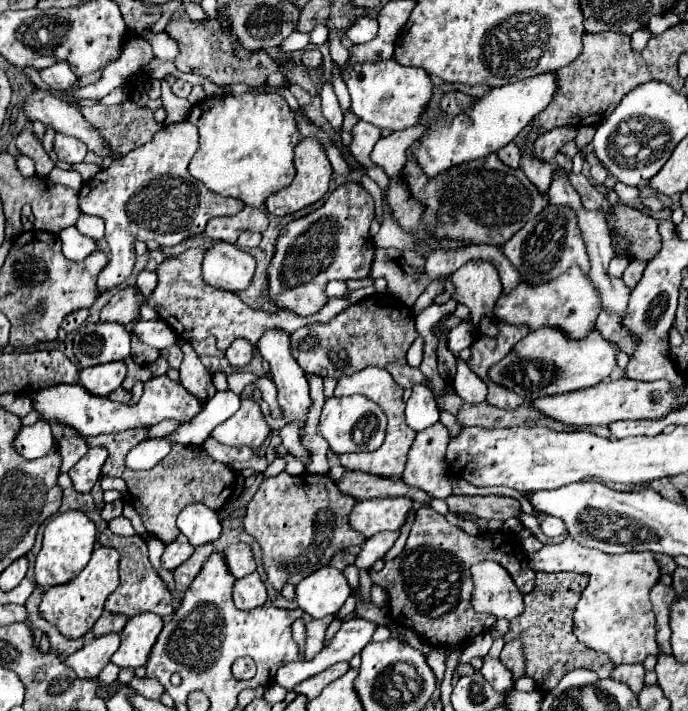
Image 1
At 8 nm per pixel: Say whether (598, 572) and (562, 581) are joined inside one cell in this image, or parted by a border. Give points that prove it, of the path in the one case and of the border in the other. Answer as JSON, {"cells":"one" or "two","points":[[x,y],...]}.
{"cells":"two","points":[[536,573],[538,571],[557,573],[562,570],[572,570],[589,577],[587,587],[583,590],[573,614],[573,632],[575,635]]}

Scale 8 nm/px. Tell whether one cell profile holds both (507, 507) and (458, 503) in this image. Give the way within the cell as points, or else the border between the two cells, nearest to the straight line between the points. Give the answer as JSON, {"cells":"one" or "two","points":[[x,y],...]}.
{"cells":"one","points":[[483,502]]}

